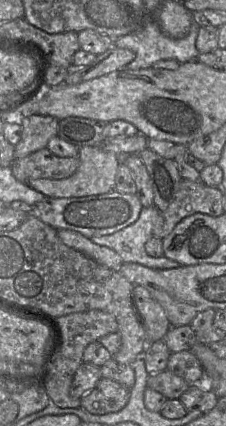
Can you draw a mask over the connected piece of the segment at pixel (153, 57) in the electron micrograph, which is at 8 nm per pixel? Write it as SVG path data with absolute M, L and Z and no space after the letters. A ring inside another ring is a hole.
M192 19L189 33L181 39L175 39L164 34L150 20L137 31L112 39L115 47L130 49L136 55L123 69L138 70L149 68L161 60L175 59L180 63L195 60L200 54L196 48L199 28Z

